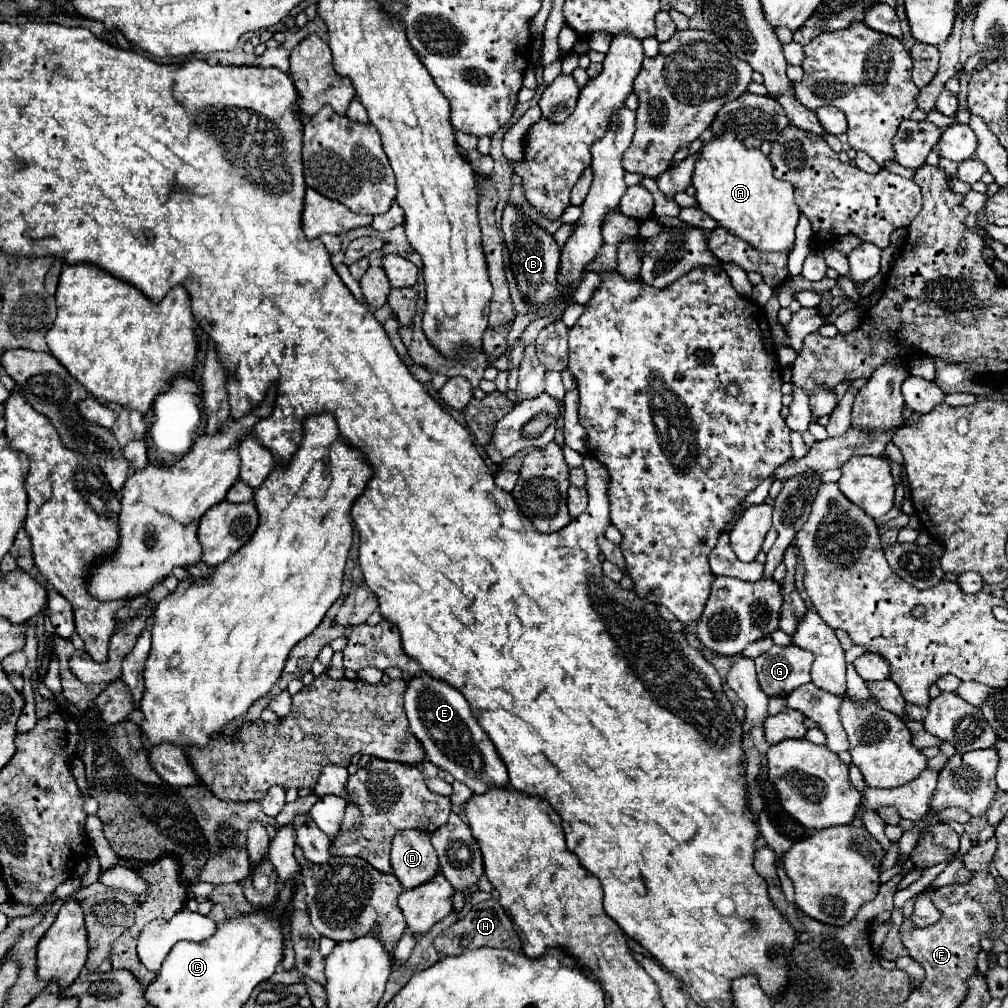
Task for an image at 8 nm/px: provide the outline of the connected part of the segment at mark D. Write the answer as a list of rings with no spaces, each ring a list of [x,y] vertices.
[[[405,829],[391,841],[391,869],[405,889],[417,887],[439,871],[437,853],[427,831]]]

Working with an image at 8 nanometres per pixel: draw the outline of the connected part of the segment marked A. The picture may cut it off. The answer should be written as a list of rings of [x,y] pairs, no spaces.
[[[731,137],[711,139],[701,147],[701,157],[693,171],[693,187],[697,189],[695,199],[699,207],[737,239],[765,253],[793,251],[795,227],[799,221],[793,187],[773,177],[771,161],[759,149],[747,149],[739,139]]]

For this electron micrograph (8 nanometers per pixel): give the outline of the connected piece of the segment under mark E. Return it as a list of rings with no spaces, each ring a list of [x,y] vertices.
[[[421,675],[421,679],[411,679],[405,695],[405,713],[415,737],[423,743],[427,761],[441,769],[447,769],[457,781],[465,783],[473,793],[481,795],[491,787],[507,787],[509,775],[507,767],[497,755],[491,739],[479,727],[471,715],[467,699],[443,681],[431,675]]]

